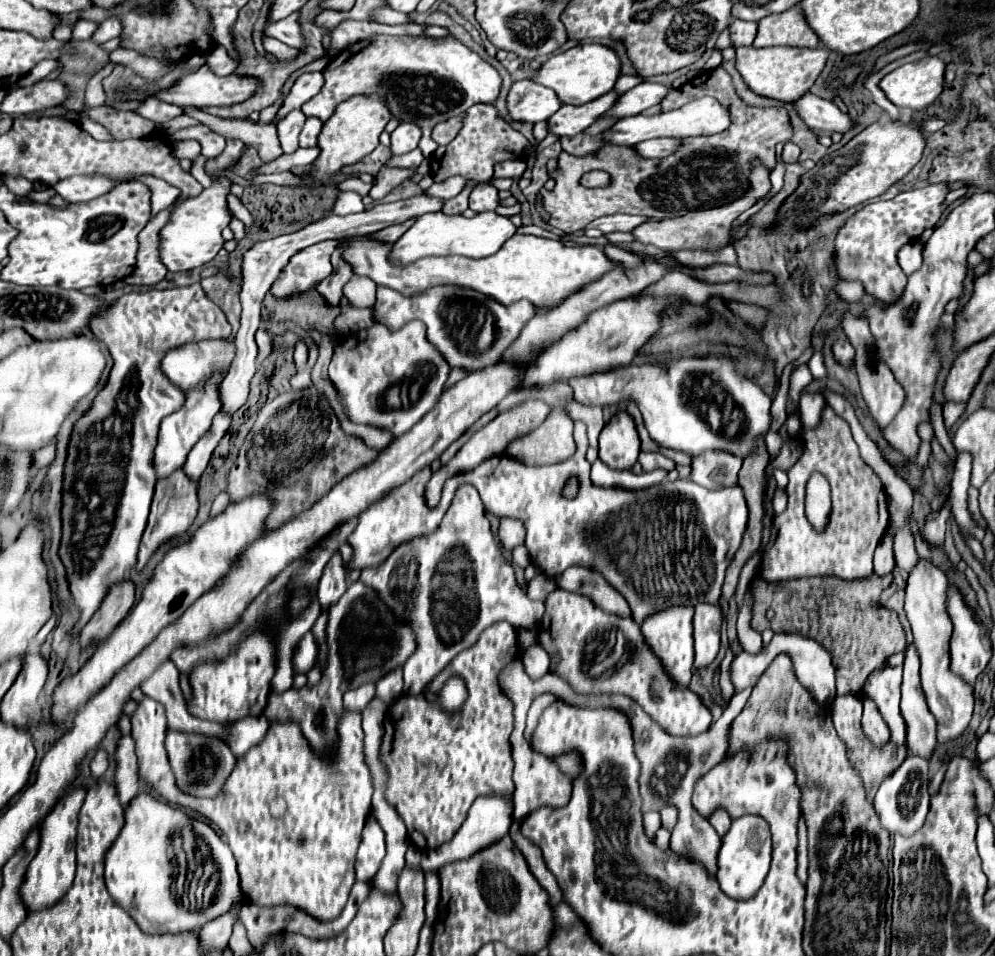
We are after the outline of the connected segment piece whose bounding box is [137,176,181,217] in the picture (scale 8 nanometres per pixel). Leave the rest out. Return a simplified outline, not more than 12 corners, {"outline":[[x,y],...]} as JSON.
{"outline":[[141,176],[153,192],[151,217],[179,198],[181,190],[159,178]]}

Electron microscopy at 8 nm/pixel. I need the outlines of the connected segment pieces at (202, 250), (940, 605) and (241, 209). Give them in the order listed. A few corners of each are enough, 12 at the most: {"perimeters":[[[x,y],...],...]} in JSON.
{"perimeters":[[[221,178],[177,200],[159,232],[169,272],[205,266],[231,220]],[[921,560],[905,612],[937,742],[963,734],[973,688],[949,668],[947,576]],[[232,193],[227,201],[233,216],[241,220],[246,228],[252,218],[241,200]]]}

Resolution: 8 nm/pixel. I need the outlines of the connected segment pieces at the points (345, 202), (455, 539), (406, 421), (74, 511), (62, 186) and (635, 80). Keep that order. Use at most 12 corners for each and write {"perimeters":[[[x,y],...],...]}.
{"perimeters":[[[339,192],[327,216],[347,216],[363,210],[357,192]],[[477,490],[361,570],[417,630],[404,694],[499,620],[535,630]],[[417,320],[335,344],[329,378],[357,424],[411,430],[449,364]],[[201,284],[93,320],[113,370],[75,424],[59,554],[89,622],[137,562],[179,344],[229,338]],[[71,176],[53,190],[69,204],[107,194],[105,176]],[[621,76],[615,84],[617,92],[627,92],[645,82],[643,76]]]}

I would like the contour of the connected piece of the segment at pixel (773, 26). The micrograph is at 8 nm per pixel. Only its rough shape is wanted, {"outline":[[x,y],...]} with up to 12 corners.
{"outline":[[801,6],[765,16],[753,46],[817,48]]}

